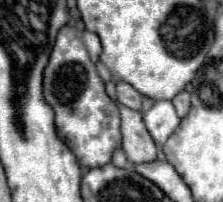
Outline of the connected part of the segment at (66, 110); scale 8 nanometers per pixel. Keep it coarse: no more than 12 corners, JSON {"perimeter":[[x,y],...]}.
{"perimeter":[[64,25],[44,69],[57,135],[78,163],[122,143],[82,33]]}

